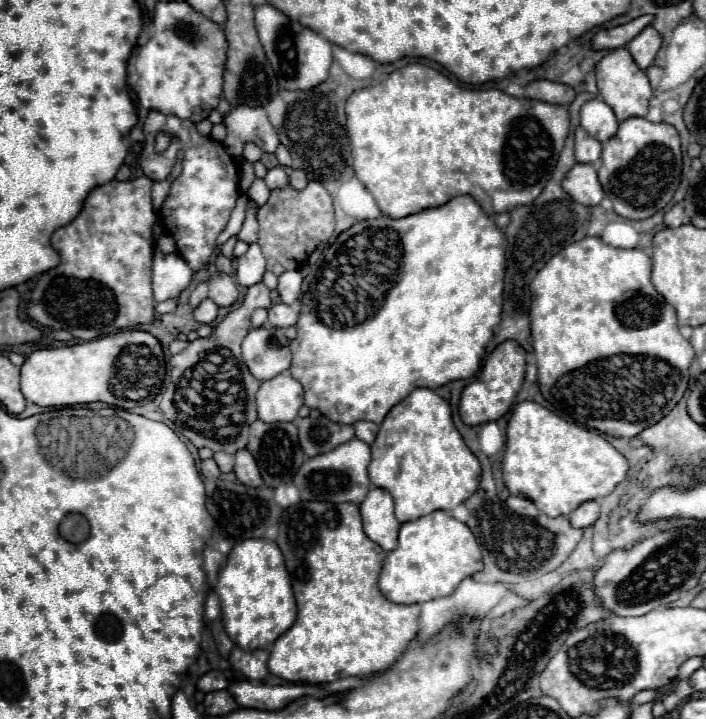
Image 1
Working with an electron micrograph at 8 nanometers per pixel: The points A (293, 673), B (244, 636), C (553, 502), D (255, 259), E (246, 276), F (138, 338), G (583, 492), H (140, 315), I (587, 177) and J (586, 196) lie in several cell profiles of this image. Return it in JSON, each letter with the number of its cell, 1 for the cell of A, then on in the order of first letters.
{"A":1,"B":2,"C":3,"D":4,"E":4,"F":5,"G":3,"H":6,"I":7,"J":7}

